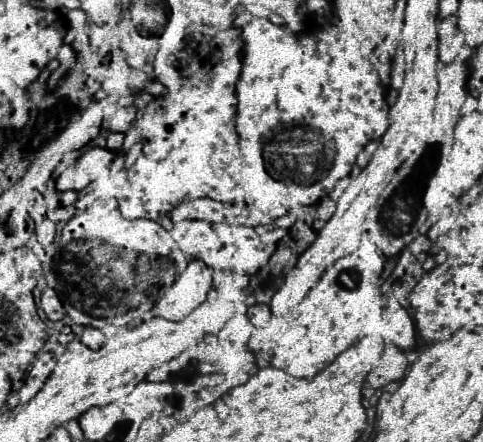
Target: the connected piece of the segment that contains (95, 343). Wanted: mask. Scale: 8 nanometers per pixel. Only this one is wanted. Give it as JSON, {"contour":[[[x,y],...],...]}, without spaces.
{"contour":[[[86,327],[80,335],[80,341],[84,345],[88,345],[90,349],[98,349],[102,343],[104,343],[104,335],[100,329],[94,329],[94,327]]]}

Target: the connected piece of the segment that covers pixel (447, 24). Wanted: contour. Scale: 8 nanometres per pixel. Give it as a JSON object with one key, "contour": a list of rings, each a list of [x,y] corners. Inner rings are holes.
{"contour":[[[450,15],[438,23],[438,35],[440,35],[440,47],[438,55],[442,63],[452,63],[460,49],[466,45],[464,33],[456,25],[456,15]]]}

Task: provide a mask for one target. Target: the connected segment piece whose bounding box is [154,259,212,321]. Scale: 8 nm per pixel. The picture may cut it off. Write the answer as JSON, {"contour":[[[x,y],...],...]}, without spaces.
{"contour":[[[194,259],[188,263],[186,271],[170,287],[166,287],[164,295],[154,307],[154,313],[164,319],[180,321],[200,303],[206,301],[210,287],[212,287],[210,267]]]}

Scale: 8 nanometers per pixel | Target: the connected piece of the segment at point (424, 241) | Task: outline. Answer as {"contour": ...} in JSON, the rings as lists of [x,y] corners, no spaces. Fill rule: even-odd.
{"contour":[[[418,235],[412,245],[410,245],[410,253],[412,255],[420,255],[420,253],[428,253],[432,247],[432,241],[428,239],[428,235]]]}

